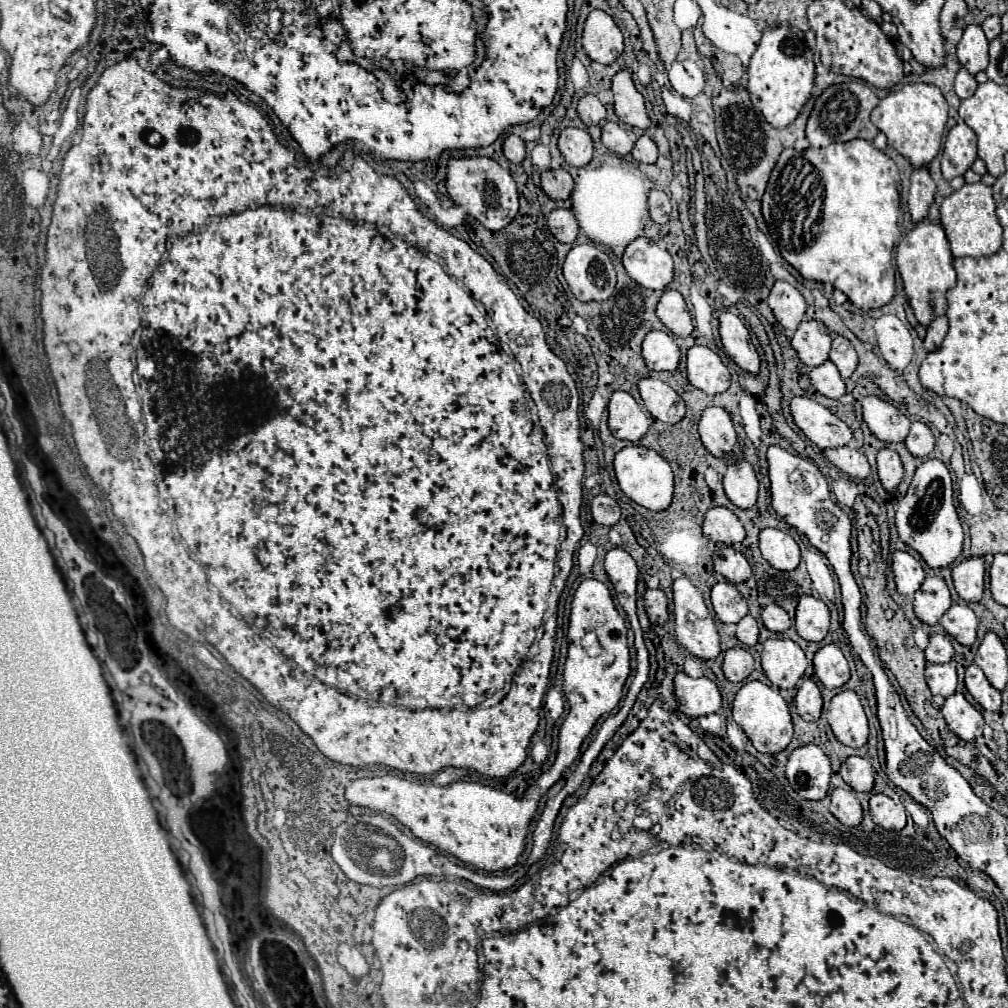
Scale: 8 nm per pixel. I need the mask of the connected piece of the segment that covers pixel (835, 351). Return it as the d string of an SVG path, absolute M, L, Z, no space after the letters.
M832 335L832 351L830 351L830 361L838 367L842 379L848 379L856 365L858 365L858 355L856 355L856 349L852 347L852 343L842 337L842 335Z

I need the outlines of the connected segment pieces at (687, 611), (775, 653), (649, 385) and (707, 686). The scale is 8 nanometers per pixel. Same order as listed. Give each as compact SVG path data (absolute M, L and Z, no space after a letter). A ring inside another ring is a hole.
M674 579L672 585L674 591L674 633L676 633L676 641L686 647L692 655L708 661L712 657L718 657L720 653L720 637L718 637L718 629L714 625L712 615L708 613L708 607L704 603L702 593L686 579Z
M766 639L762 645L762 669L778 689L792 689L808 667L806 655L792 639Z
M648 377L638 383L640 397L644 401L644 407L650 411L652 417L664 421L664 423L678 423L686 415L686 405L680 399L680 395L664 381Z
M678 673L674 679L674 695L678 699L680 711L694 719L716 713L722 705L720 691L708 677L694 679L686 673Z

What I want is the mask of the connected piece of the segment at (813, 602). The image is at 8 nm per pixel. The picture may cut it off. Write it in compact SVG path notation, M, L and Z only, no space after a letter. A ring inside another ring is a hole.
M804 595L796 607L796 631L804 641L822 641L828 633L830 611L822 599Z

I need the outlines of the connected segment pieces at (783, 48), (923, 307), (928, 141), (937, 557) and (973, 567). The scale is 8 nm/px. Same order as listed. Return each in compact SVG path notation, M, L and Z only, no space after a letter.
M786 25L766 29L748 65L748 93L754 107L764 115L772 127L790 125L804 103L810 99L814 83L814 53L808 47L804 33L800 29L790 29Z
M930 219L914 223L914 227L908 231L908 235L902 237L898 245L896 265L904 281L904 291L910 299L918 323L924 327L928 327L930 319L946 313L946 291L956 283L952 259L954 257L950 253L944 227L940 223L932 223Z
M908 83L898 91L890 91L872 111L870 119L888 137L888 145L910 159L914 167L922 167L930 165L930 161L940 151L942 135L948 121L948 101L936 85Z
M926 459L916 469L908 493L898 503L896 527L898 527L900 539L910 549L918 551L922 555L922 559L934 569L948 567L962 553L964 531L962 531L962 525L958 519L958 513L954 509L952 479L950 479L950 471L946 469L946 465L940 459Z
M970 557L952 567L952 579L964 601L980 601L984 589L984 559Z

